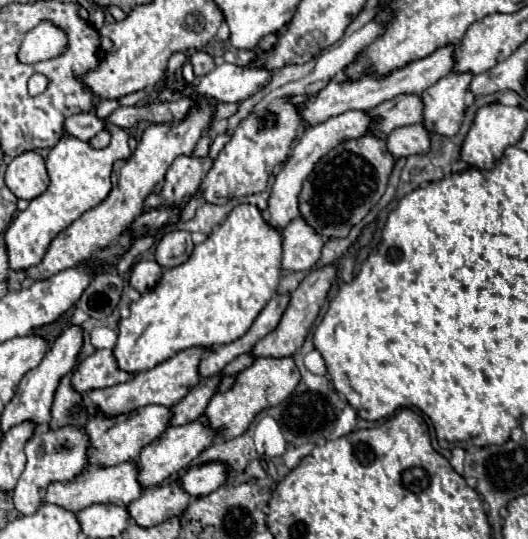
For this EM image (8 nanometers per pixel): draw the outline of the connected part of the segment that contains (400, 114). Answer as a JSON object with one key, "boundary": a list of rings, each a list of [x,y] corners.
{"boundary":[[[401,94],[373,108],[371,116],[373,118],[381,116],[381,122],[375,128],[385,134],[391,134],[397,126],[421,122],[421,112],[423,112],[423,104],[419,94]]]}

